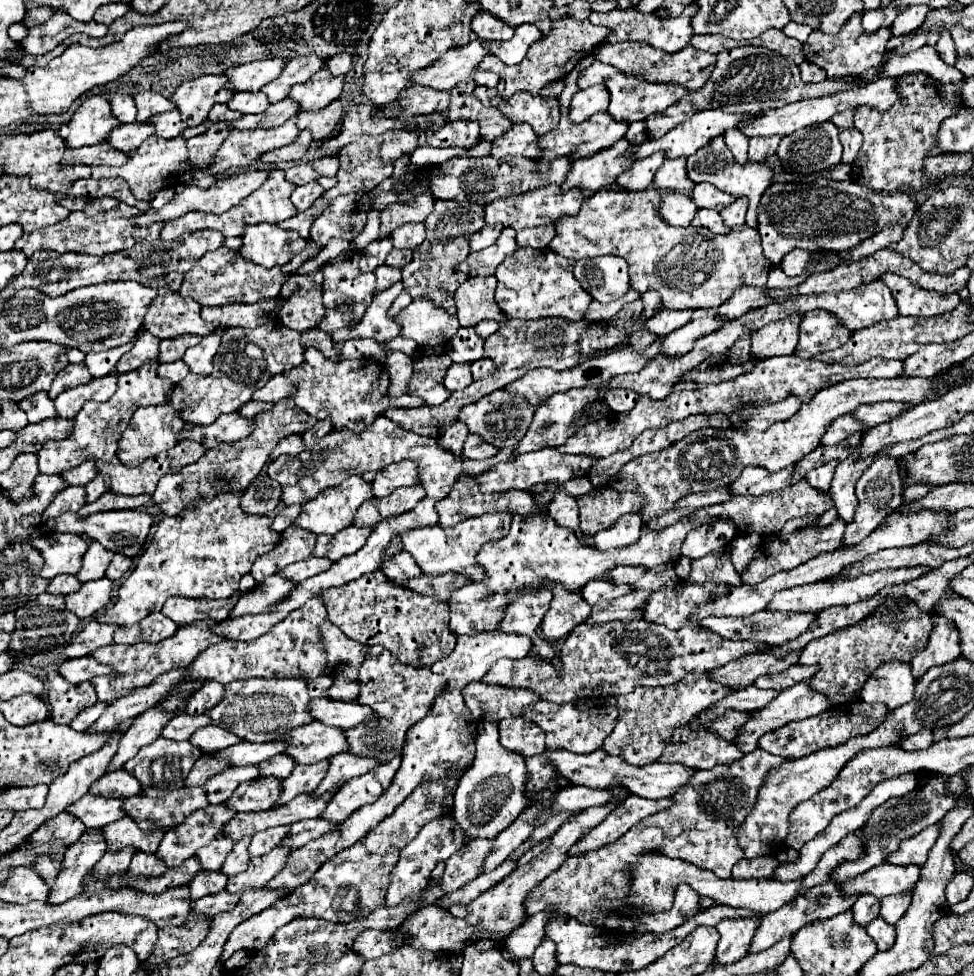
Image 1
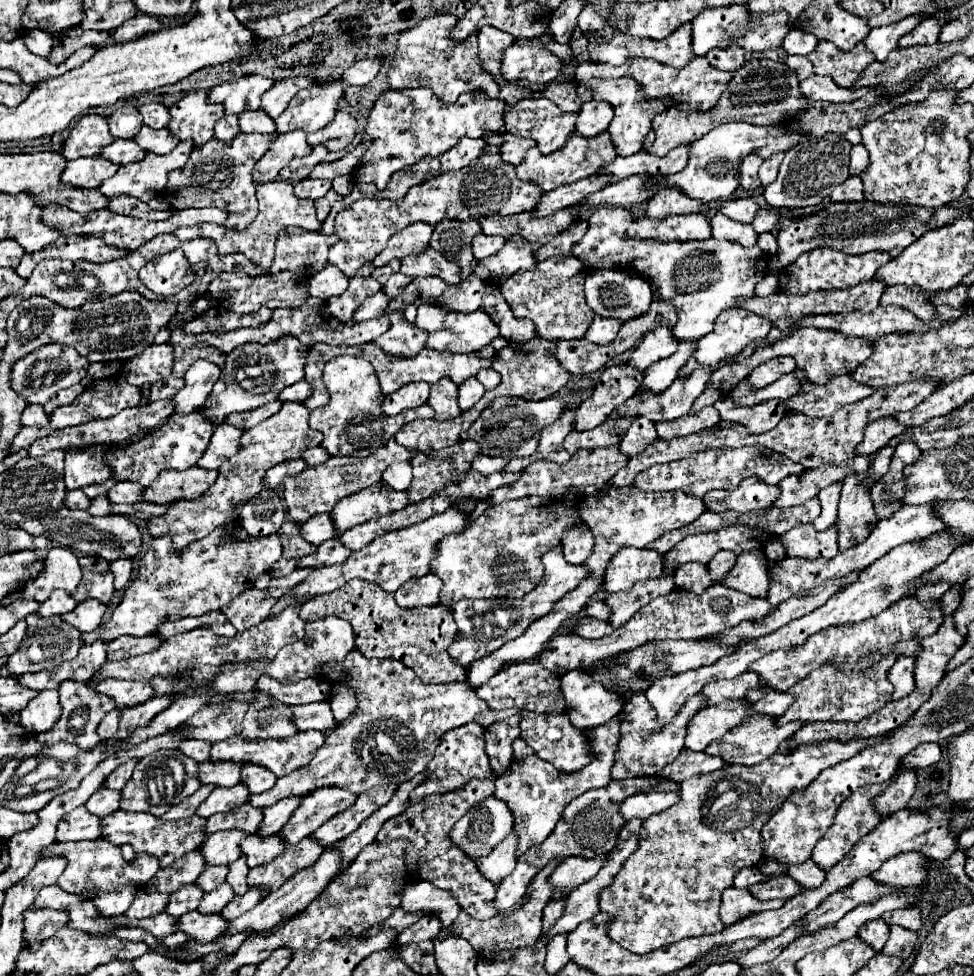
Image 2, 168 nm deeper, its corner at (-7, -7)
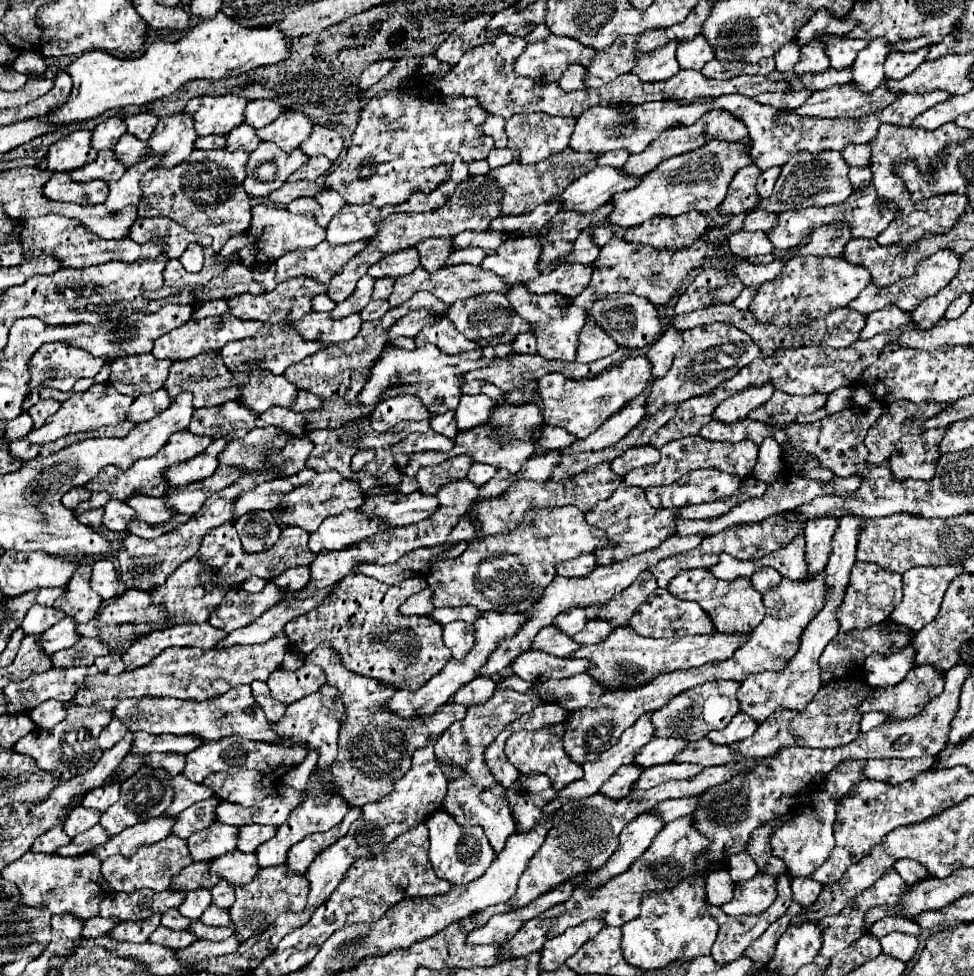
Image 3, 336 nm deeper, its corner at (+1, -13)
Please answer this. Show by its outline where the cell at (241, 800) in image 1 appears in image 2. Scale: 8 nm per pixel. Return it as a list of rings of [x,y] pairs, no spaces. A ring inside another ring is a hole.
[[[249,802],[233,808],[227,814],[213,814],[207,820],[207,834],[219,832],[219,830],[245,830],[255,832],[263,820],[263,808],[255,808]]]

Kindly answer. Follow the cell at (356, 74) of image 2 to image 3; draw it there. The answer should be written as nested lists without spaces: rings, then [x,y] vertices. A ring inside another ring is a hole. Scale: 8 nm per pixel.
[[[381,60],[381,62],[371,64],[369,68],[365,68],[365,70],[363,70],[359,88],[363,88],[363,90],[371,88],[371,86],[373,86],[373,84],[377,84],[385,74],[389,74],[389,70],[391,70],[393,66],[395,66],[395,62],[393,62],[393,60]]]

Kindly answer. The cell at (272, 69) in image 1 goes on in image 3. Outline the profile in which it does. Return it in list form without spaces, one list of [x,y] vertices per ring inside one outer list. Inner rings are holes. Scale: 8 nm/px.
[[[205,96],[205,98],[193,98],[185,106],[185,114],[189,114],[195,120],[195,132],[199,136],[209,134],[229,134],[233,128],[243,124],[243,110],[245,110],[245,98],[237,96]]]

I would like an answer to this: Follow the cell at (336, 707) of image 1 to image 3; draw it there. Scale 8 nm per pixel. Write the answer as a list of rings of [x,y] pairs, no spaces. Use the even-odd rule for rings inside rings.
[[[237,686],[233,690],[229,690],[229,694],[223,694],[221,698],[211,698],[209,702],[181,702],[181,700],[173,700],[173,698],[143,698],[143,700],[125,700],[121,702],[121,706],[117,706],[117,710],[113,712],[117,718],[121,718],[121,722],[125,722],[125,726],[131,732],[149,732],[149,734],[173,734],[173,736],[197,736],[201,740],[219,740],[225,736],[237,736],[237,738],[247,738],[247,740],[261,740],[261,742],[273,742],[273,730],[269,730],[271,722],[265,718],[261,706],[253,700],[251,696],[251,686]]]

